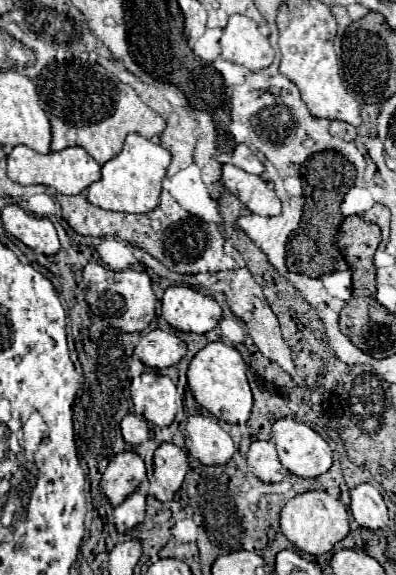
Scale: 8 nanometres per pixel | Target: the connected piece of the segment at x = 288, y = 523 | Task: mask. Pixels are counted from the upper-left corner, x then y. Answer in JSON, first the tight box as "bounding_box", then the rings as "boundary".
{"bounding_box":[281,490,349,556],"boundary":[[[315,490],[299,494],[291,498],[281,510],[281,532],[305,554],[319,556],[331,552],[331,548],[349,534],[347,506],[341,500],[329,496],[327,492]]]}

